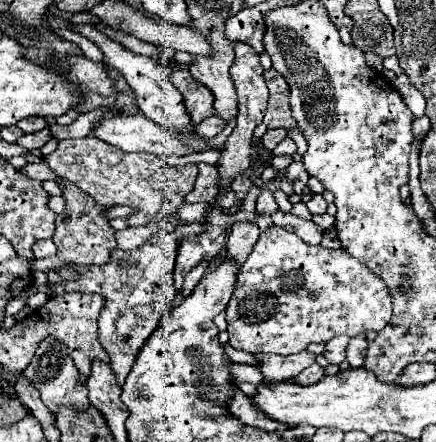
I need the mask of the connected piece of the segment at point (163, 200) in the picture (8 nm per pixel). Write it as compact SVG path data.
M96 137L84 139L64 139L58 143L58 149L44 159L50 169L72 181L78 189L92 195L98 205L128 205L134 213L128 217L130 227L138 225L158 225L162 233L174 233L178 227L186 225L178 217L178 207L184 205L186 195L194 189L198 177L198 165L188 163L184 167L170 167L158 155L150 153L124 153L100 141Z

